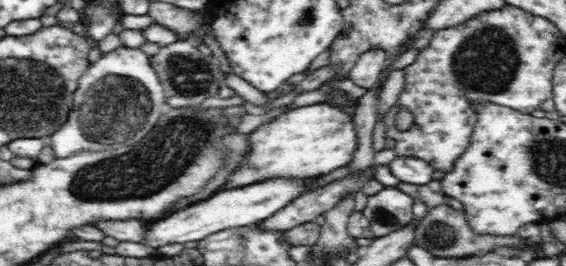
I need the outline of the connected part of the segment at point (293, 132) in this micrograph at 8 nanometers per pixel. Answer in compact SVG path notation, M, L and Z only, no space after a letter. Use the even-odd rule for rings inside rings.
M328 102L301 106L273 116L245 134L247 154L243 154L239 166L229 172L229 180L216 192L277 177L295 181L313 180L346 166L357 149L357 134L352 118L340 107L331 106Z

